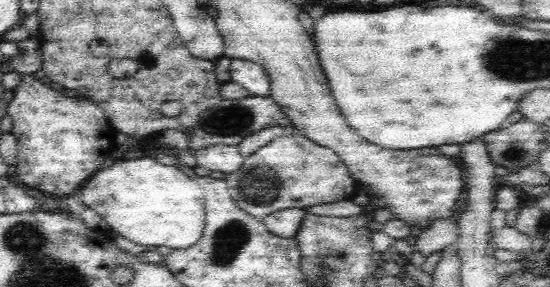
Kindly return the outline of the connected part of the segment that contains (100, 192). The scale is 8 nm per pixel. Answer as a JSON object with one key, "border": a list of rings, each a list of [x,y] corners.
{"border":[[[150,156],[109,162],[80,187],[80,199],[86,207],[103,217],[110,231],[138,245],[154,248],[165,245],[175,250],[186,249],[202,237],[205,228],[205,199],[196,177],[190,177],[180,167],[160,163]]]}

